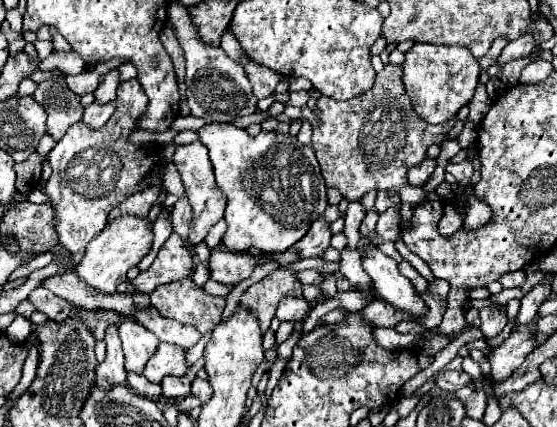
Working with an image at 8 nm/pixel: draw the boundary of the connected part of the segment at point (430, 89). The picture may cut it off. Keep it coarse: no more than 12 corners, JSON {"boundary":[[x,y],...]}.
{"boundary":[[416,42],[404,88],[430,124],[470,102],[482,68],[468,48]]}

